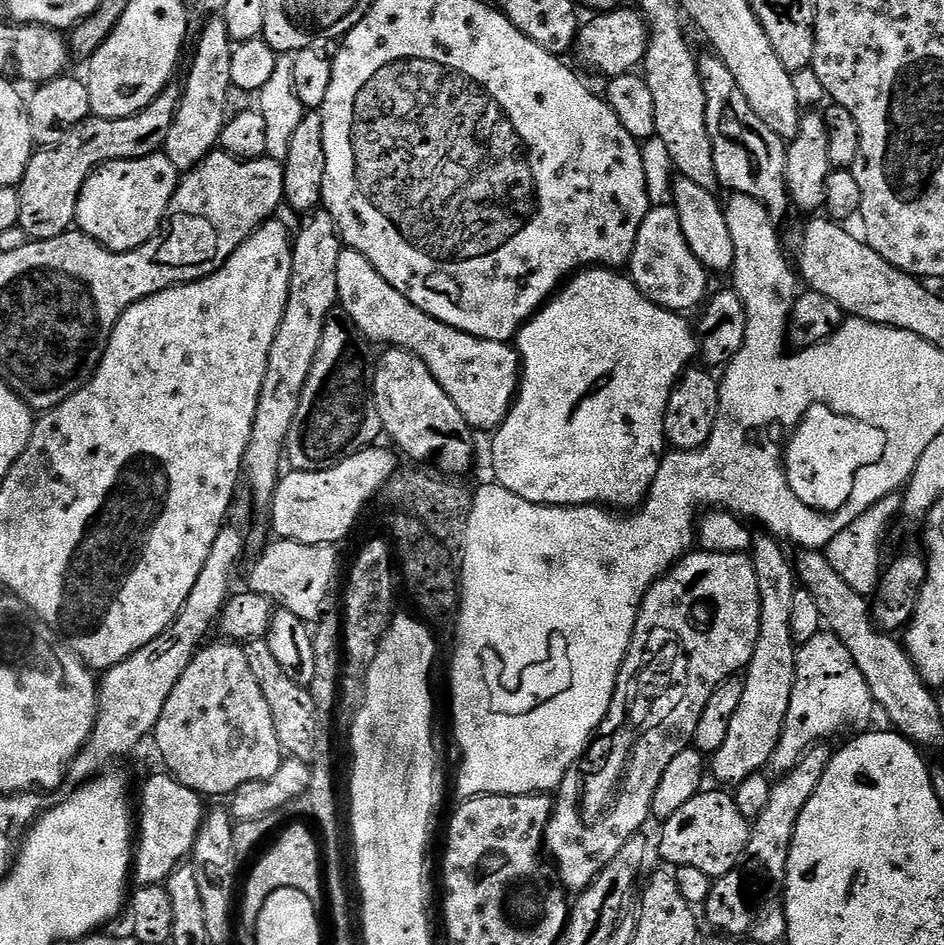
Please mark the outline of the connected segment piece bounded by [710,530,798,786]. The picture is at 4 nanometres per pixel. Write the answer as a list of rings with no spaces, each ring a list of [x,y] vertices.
[[[760,530],[752,537],[750,559],[754,566],[754,578],[758,578],[760,595],[758,642],[742,676],[742,702],[738,702],[738,710],[734,710],[726,742],[722,742],[719,750],[710,756],[711,775],[713,772],[729,786],[741,784],[746,778],[763,773],[771,765],[778,738],[782,738],[786,714],[790,710],[790,694],[794,694],[798,645],[790,630],[790,617],[798,577],[793,561],[790,556],[788,560],[783,547],[785,545],[770,532]]]

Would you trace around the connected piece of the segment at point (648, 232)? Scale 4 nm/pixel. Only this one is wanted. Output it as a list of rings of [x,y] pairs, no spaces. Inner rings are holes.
[[[671,203],[649,207],[634,242],[631,268],[630,279],[636,283],[637,290],[660,308],[688,314],[691,308],[699,309],[709,295],[710,273],[694,258],[694,250],[690,250],[686,234],[682,234],[682,222]]]

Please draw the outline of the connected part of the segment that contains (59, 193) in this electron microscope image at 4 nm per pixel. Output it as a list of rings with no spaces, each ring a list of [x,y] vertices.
[[[179,83],[167,84],[162,90],[162,94],[158,94],[158,98],[154,98],[154,102],[138,114],[126,118],[102,118],[91,115],[73,130],[70,138],[66,138],[66,142],[62,142],[58,147],[33,151],[30,162],[24,171],[24,177],[20,179],[18,185],[22,202],[22,214],[18,227],[27,234],[29,241],[58,238],[75,225],[76,203],[80,197],[82,186],[90,178],[90,174],[103,164],[109,164],[115,160],[133,160],[157,155],[164,147],[166,134],[170,134],[170,126],[174,126],[176,111],[180,106],[181,91]]]

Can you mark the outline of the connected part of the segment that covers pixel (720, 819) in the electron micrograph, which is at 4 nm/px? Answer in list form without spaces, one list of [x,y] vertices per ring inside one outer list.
[[[701,790],[678,814],[663,821],[660,832],[660,856],[676,868],[694,866],[702,874],[719,878],[741,863],[750,835],[750,821],[738,810],[735,799],[724,792]]]

